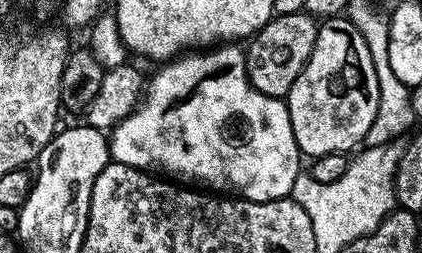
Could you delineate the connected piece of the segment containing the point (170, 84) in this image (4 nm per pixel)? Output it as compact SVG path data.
M240 46L197 49L158 67L161 68L153 79L151 75L137 108L112 128L109 149L116 162L152 169L162 176L200 185L213 193L232 193L251 201L275 201L292 196L297 176L303 171L303 156L291 129L288 106L281 99L259 93L259 89L251 85L245 72L245 52Z

